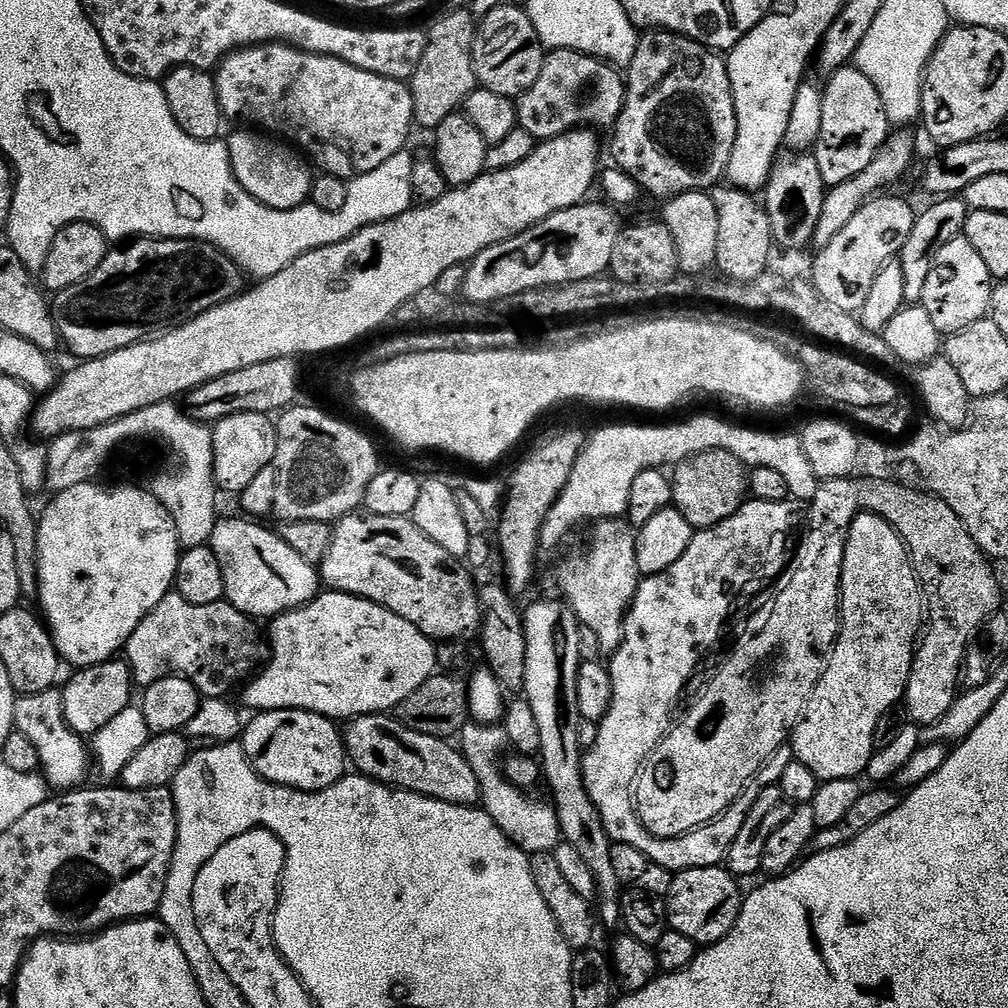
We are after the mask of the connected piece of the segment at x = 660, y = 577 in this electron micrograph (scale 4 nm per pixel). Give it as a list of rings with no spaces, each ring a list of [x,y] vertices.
[[[748,498],[732,517],[718,522],[712,528],[699,529],[693,535],[690,546],[686,546],[686,554],[682,554],[678,562],[674,562],[658,574],[641,579],[640,588],[624,618],[624,631],[620,634],[620,644],[607,665],[612,679],[612,701],[610,710],[600,719],[594,746],[590,746],[583,753],[584,785],[612,843],[634,846],[634,850],[642,850],[646,858],[658,862],[658,866],[670,870],[673,874],[699,868],[721,867],[728,859],[728,851],[730,845],[734,843],[734,837],[742,831],[746,814],[750,814],[750,806],[754,806],[754,798],[758,798],[758,794],[764,788],[777,787],[782,774],[786,771],[786,766],[790,766],[790,762],[794,759],[791,747],[779,748],[764,763],[762,770],[754,774],[754,778],[742,790],[742,794],[738,794],[736,801],[718,819],[695,828],[693,832],[663,840],[650,834],[650,830],[646,830],[640,824],[634,795],[636,777],[640,775],[640,769],[648,760],[648,755],[660,745],[660,741],[673,727],[672,711],[675,710],[688,679],[695,674],[700,659],[719,642],[720,631],[723,630],[724,623],[727,622],[732,607],[739,602],[740,596],[754,595],[756,588],[763,586],[764,576],[773,578],[783,576],[794,552],[794,537],[802,524],[802,508],[801,512],[800,508],[801,505],[791,498],[782,502],[762,502]]]

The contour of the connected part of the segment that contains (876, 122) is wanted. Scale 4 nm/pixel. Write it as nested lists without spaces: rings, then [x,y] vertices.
[[[854,66],[840,68],[827,77],[822,91],[822,122],[814,155],[818,171],[822,173],[822,182],[833,188],[842,182],[850,182],[850,178],[862,174],[862,170],[874,162],[880,149],[888,142],[890,125],[886,106],[882,106],[882,98],[878,90],[874,90],[874,82]]]

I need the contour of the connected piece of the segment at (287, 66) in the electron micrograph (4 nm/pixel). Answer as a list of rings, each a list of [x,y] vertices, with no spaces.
[[[275,42],[258,44],[225,56],[214,75],[218,102],[229,121],[241,120],[244,123],[241,125],[283,138],[297,149],[305,148],[320,163],[321,173],[346,181],[362,178],[370,174],[370,170],[378,170],[386,158],[401,155],[414,129],[414,98],[405,81],[358,70],[358,66],[350,66],[350,62],[342,62],[337,56],[301,52],[288,44]]]

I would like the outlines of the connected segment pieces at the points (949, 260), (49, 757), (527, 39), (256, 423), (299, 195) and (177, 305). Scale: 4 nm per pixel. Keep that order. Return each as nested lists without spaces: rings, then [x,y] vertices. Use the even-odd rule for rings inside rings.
[[[962,235],[949,242],[939,252],[938,258],[934,258],[934,267],[926,278],[926,290],[922,290],[920,303],[930,314],[934,326],[938,326],[941,337],[947,338],[988,316],[993,287],[994,281],[990,270],[986,270],[986,262],[982,262],[978,250],[974,250]]]
[[[56,688],[42,694],[30,694],[17,699],[14,706],[15,731],[26,734],[40,755],[42,775],[56,790],[75,790],[85,783],[90,772],[90,748],[85,737],[80,736],[66,722],[63,716],[63,700]]]
[[[521,5],[498,6],[481,17],[472,47],[476,81],[481,87],[517,99],[538,80],[545,55],[546,50],[537,36],[533,20]]]
[[[263,412],[230,414],[216,421],[212,428],[214,442],[214,474],[216,487],[221,493],[242,494],[274,458],[276,449],[276,424],[271,415]]]
[[[240,130],[226,140],[232,173],[248,193],[258,201],[274,210],[290,210],[305,203],[312,194],[314,172],[311,172],[287,143],[269,138],[256,130]]]
[[[136,238],[109,251],[108,257],[78,286],[55,293],[50,307],[59,339],[76,358],[105,356],[114,350],[136,344],[139,340],[155,338],[161,332],[182,326],[219,304],[225,304],[245,291],[246,273],[225,252],[201,240],[162,240]]]

